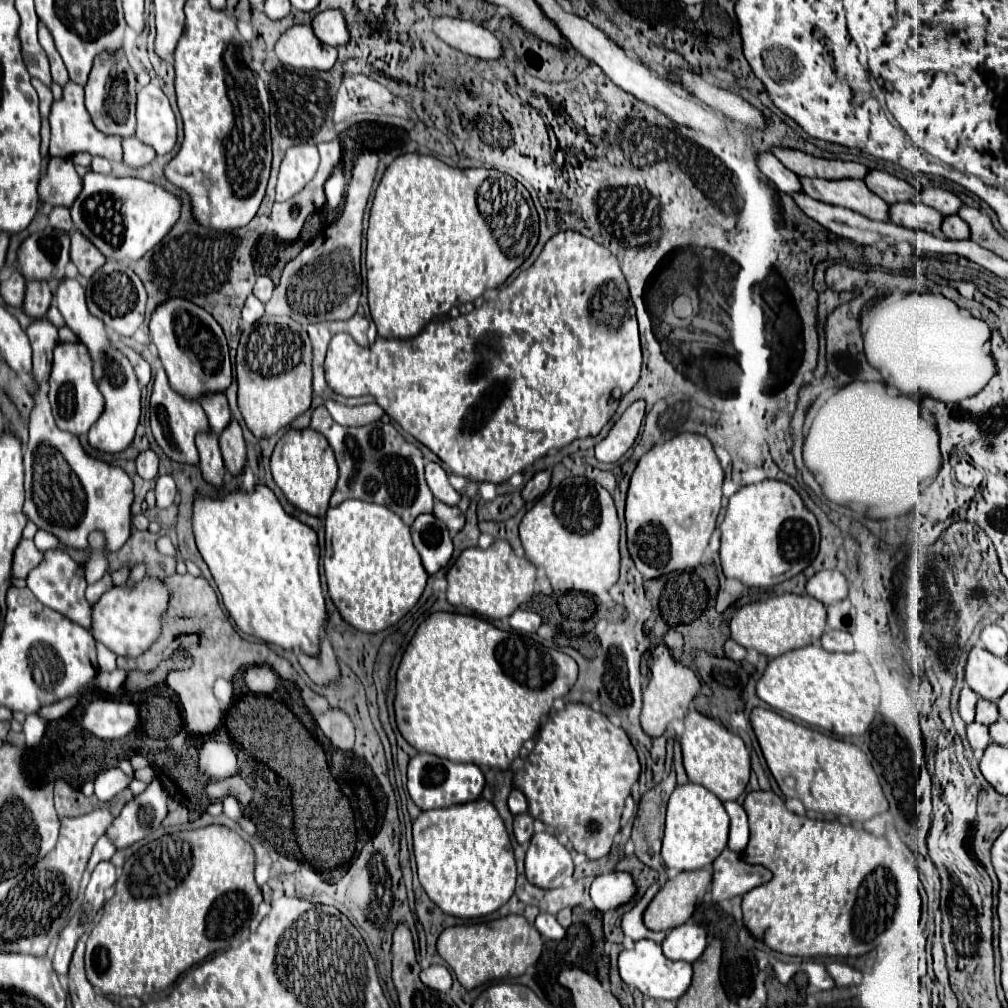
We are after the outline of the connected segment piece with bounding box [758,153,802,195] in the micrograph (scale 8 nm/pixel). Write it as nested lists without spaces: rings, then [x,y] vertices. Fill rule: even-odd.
[[[760,153],[758,155],[758,167],[760,171],[784,193],[802,193],[802,183],[796,173],[786,169],[772,153]]]

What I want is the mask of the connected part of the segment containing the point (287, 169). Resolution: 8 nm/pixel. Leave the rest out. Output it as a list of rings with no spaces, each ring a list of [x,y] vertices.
[[[294,145],[286,151],[276,185],[276,201],[288,201],[314,177],[320,157],[316,145]]]

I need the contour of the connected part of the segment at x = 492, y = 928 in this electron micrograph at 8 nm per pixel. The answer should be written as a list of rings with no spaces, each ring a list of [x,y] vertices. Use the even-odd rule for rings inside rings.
[[[508,915],[490,923],[448,927],[438,937],[438,955],[452,967],[464,989],[474,989],[492,979],[520,977],[542,953],[542,937],[520,915]]]

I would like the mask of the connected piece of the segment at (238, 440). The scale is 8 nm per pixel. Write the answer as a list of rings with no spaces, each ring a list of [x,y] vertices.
[[[236,419],[228,425],[228,429],[220,435],[220,451],[224,457],[224,465],[230,471],[230,475],[240,475],[246,465],[246,443],[242,437],[242,429]]]

